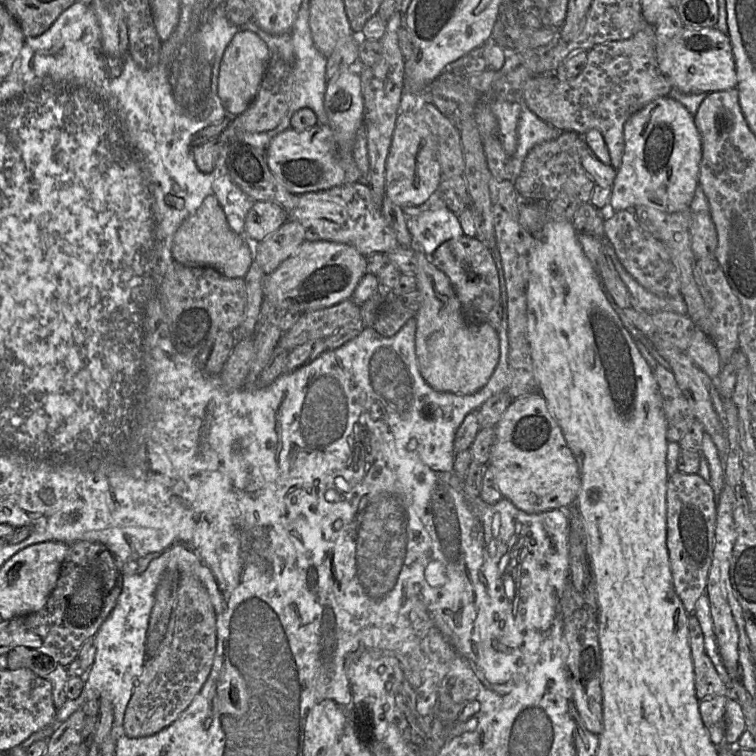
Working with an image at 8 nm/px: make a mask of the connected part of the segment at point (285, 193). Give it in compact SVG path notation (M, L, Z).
M244 140L232 141L228 169L233 182L254 201L276 203L286 212L297 205L299 195L289 192L270 170L266 149Z

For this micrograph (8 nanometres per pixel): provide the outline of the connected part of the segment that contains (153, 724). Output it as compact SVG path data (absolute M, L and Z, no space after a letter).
M182 574L169 624L155 653L147 657L127 705L122 733L131 738L156 734L173 724L199 694L211 672L217 646L217 616L207 588L192 574Z

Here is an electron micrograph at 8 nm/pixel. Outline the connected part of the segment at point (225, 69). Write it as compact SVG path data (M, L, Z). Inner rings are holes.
M237 32L227 46L220 66L218 94L230 116L242 114L256 97L270 60L266 43L254 32Z

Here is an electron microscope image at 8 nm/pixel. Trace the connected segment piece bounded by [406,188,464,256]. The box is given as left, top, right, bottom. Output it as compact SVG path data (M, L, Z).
M439 188L422 204L417 215L407 216L407 228L426 255L431 256L445 241L464 235L458 215L450 211L439 195Z

